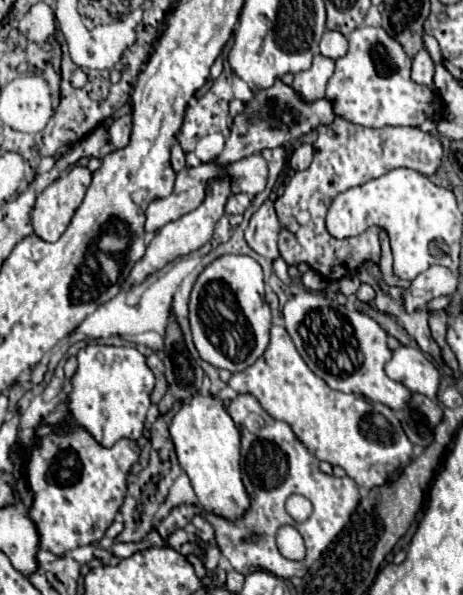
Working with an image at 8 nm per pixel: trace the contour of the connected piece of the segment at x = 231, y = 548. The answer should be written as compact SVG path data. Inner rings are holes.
M238 394L228 406L228 414L232 416L234 424L238 426L242 434L242 456L244 456L242 480L250 494L252 508L240 522L228 522L196 506L176 506L160 522L156 530L162 538L168 538L174 530L184 528L194 514L206 514L208 522L216 530L216 540L218 540L222 556L232 564L236 572L248 574L252 568L262 568L280 578L304 576L308 568L312 566L312 562L320 558L324 548L336 538L336 534L340 534L340 530L348 524L348 518L356 512L356 506L360 504L358 486L348 476L336 478L336 476L324 474L318 468L318 458L312 456L308 448L294 436L292 428L286 422L274 420L252 394ZM292 494L306 496L314 506L314 512L310 514L310 518L300 524L294 522L292 516L284 510L284 502ZM284 524L294 526L304 538L306 558L300 562L280 556L276 548L274 536L276 536L276 530Z

